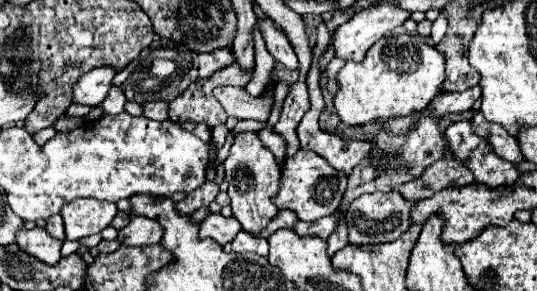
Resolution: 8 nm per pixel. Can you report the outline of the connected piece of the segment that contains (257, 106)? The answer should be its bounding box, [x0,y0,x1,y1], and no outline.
[216,86,274,122]

